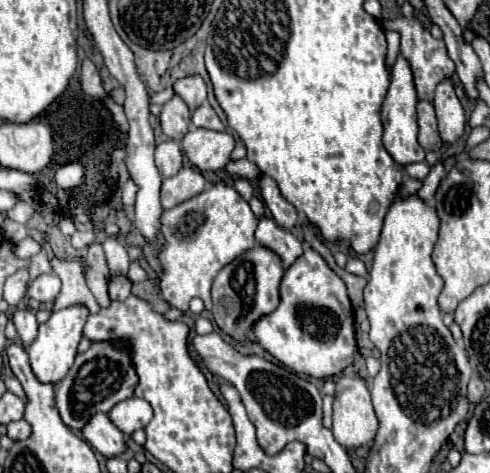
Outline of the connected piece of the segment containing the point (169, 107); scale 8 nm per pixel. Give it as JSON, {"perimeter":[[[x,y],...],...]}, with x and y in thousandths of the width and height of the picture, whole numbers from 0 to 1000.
{"perimeter":[[[355,201],[347,214],[335,218],[327,239],[327,264],[335,285],[343,285],[347,294],[363,302],[376,294],[388,268],[388,230],[363,201]]]}

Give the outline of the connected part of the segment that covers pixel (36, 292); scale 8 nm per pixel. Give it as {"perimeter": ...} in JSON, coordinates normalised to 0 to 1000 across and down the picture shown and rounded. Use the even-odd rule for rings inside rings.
{"perimeter":[[[98,577],[98,581],[82,581],[78,590],[65,594],[65,603],[57,607],[57,624],[65,632],[78,632],[86,641],[94,636],[110,636],[114,624],[122,619],[122,586],[114,577]]]}

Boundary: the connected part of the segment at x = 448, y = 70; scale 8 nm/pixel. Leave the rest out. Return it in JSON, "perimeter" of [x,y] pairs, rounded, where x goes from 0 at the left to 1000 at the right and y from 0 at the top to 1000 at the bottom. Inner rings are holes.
{"perimeter":[[[816,32],[816,36],[804,36],[804,40],[780,40],[780,57],[788,66],[808,66],[816,74],[816,116],[837,133],[853,209],[886,214],[890,180],[898,171],[906,171],[906,167],[918,167],[918,171],[927,167],[927,129],[914,121],[906,87],[886,82],[878,74],[878,66],[865,57],[865,49],[857,40],[849,40],[849,36],[833,40],[833,36]]]}

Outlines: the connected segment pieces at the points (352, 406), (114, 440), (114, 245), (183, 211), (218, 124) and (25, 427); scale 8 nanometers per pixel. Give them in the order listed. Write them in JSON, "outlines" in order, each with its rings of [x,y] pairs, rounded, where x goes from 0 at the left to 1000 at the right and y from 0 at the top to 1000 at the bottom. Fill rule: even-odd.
{"outlines":[[[[694,793],[682,831],[682,928],[702,945],[739,945],[763,928],[767,907],[771,886],[759,865],[747,805],[735,793]]],[[[216,873],[192,877],[167,907],[167,924],[212,966],[241,966],[261,949],[257,920],[220,886]]],[[[220,501],[212,510],[212,539],[216,539],[216,552],[220,552],[224,581],[257,586],[265,548],[261,548],[261,535],[257,535],[253,518],[241,514],[233,501]]],[[[453,383],[355,442],[335,446],[331,497],[339,501],[339,518],[327,531],[327,556],[335,564],[327,590],[331,628],[367,658],[384,653],[392,628],[408,628],[420,653],[433,653],[429,607],[437,586],[457,560],[473,556],[486,539],[522,518],[522,476],[527,463],[506,425],[498,425],[473,391]]],[[[412,218],[396,243],[392,243],[392,260],[400,268],[416,268],[416,273],[433,273],[433,277],[453,277],[457,273],[457,260],[445,252],[441,235],[429,226],[429,218]]],[[[49,886],[29,890],[29,894],[16,899],[16,915],[12,915],[12,920],[16,920],[20,928],[29,928],[29,932],[57,928],[57,924],[61,924],[61,899],[57,899]]]]}

